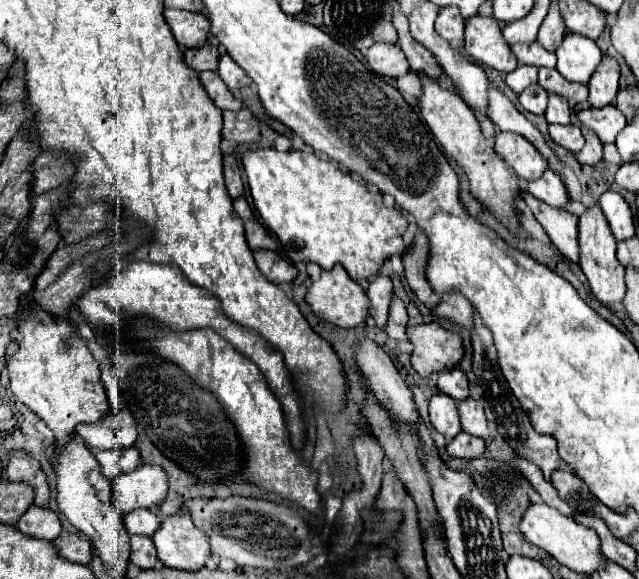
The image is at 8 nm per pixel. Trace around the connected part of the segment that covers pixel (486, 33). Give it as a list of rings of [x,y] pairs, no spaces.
[[[473,16],[465,22],[465,52],[501,74],[509,74],[517,68],[515,54],[501,36],[499,22],[495,18]]]

